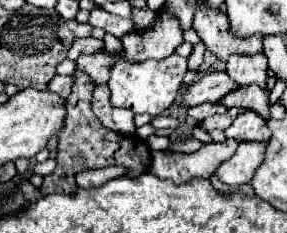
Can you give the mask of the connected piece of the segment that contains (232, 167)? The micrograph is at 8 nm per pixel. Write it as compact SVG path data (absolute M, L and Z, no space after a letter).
M241 142L237 152L215 170L215 176L229 186L247 184L253 178L257 164L261 164L263 152L265 152L263 142Z

